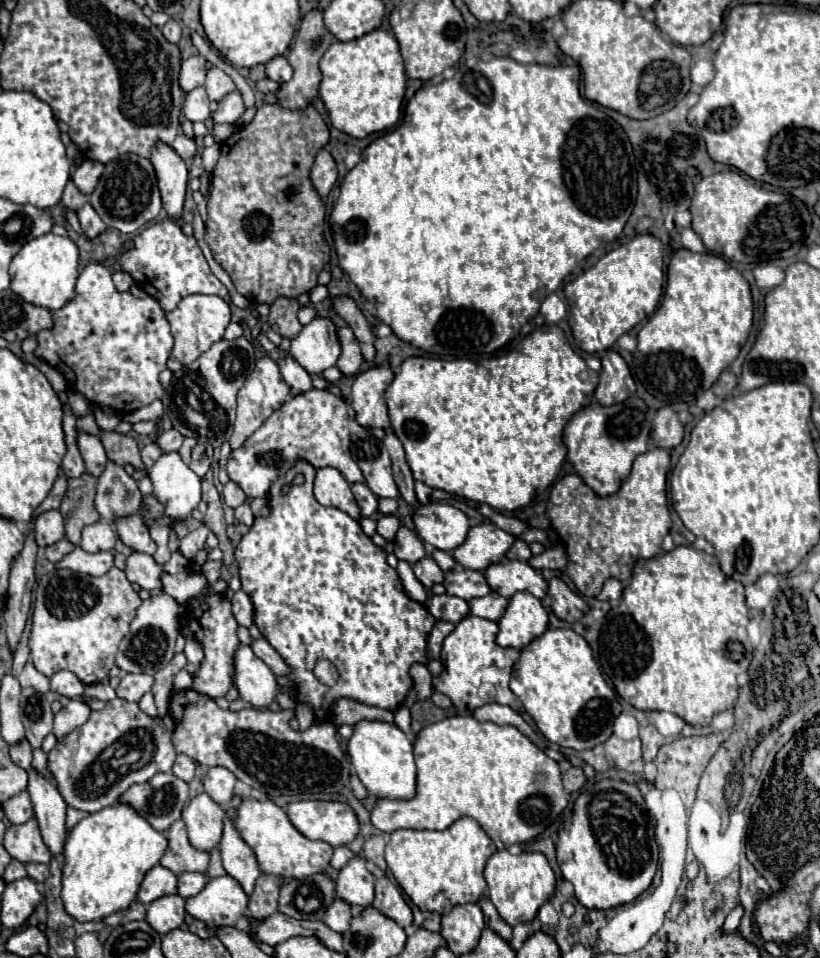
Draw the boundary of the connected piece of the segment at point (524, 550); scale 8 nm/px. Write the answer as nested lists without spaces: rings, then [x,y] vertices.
[[[516,539],[514,545],[510,547],[510,551],[506,553],[506,557],[508,557],[508,559],[518,559],[518,561],[528,561],[528,559],[532,557],[532,553],[530,553],[530,547],[528,547],[526,541]]]

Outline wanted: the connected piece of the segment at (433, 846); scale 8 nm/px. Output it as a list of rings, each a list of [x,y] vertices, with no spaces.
[[[462,817],[444,831],[394,831],[386,845],[386,863],[394,879],[420,911],[444,915],[456,905],[478,903],[480,897],[484,897],[488,885],[482,871],[494,851],[496,845],[484,829],[474,819]]]

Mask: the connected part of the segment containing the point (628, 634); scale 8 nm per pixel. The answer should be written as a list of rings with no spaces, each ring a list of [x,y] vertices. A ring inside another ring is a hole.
[[[680,545],[670,553],[664,553],[656,559],[648,559],[648,561],[638,561],[634,567],[634,575],[632,575],[632,583],[624,589],[622,595],[622,605],[612,609],[606,617],[606,625],[602,627],[602,635],[600,635],[600,665],[604,669],[604,673],[612,679],[618,695],[628,701],[632,707],[642,709],[642,711],[668,711],[674,713],[678,717],[682,717],[686,723],[690,725],[710,725],[712,717],[720,711],[726,711],[734,705],[734,701],[738,699],[738,681],[736,675],[740,671],[748,669],[748,663],[752,661],[752,647],[748,645],[748,637],[746,637],[746,623],[748,623],[748,609],[746,609],[746,597],[744,597],[744,585],[728,579],[718,565],[718,559],[714,555],[708,555],[704,551],[696,551],[690,545]]]

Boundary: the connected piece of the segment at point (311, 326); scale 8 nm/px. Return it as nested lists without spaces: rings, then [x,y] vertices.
[[[324,317],[308,323],[300,335],[292,339],[290,355],[310,375],[322,375],[322,371],[334,367],[340,357],[340,341],[334,323]]]

